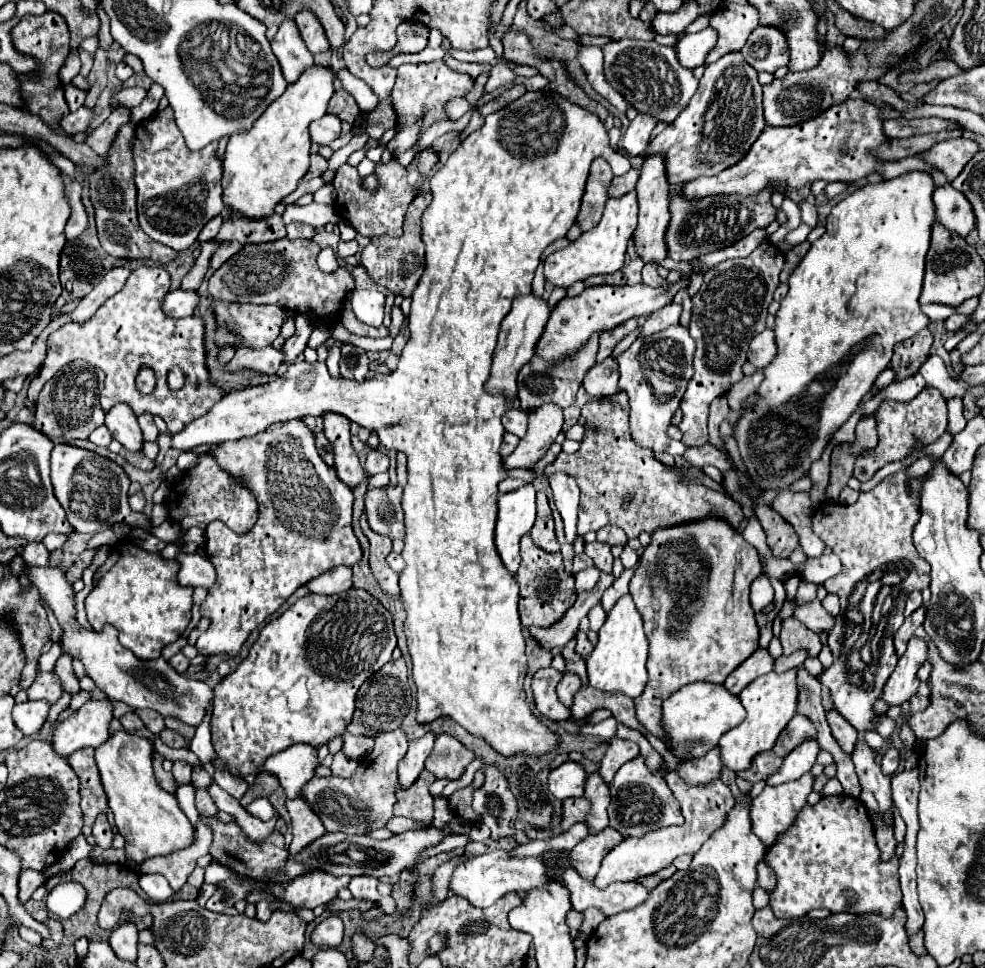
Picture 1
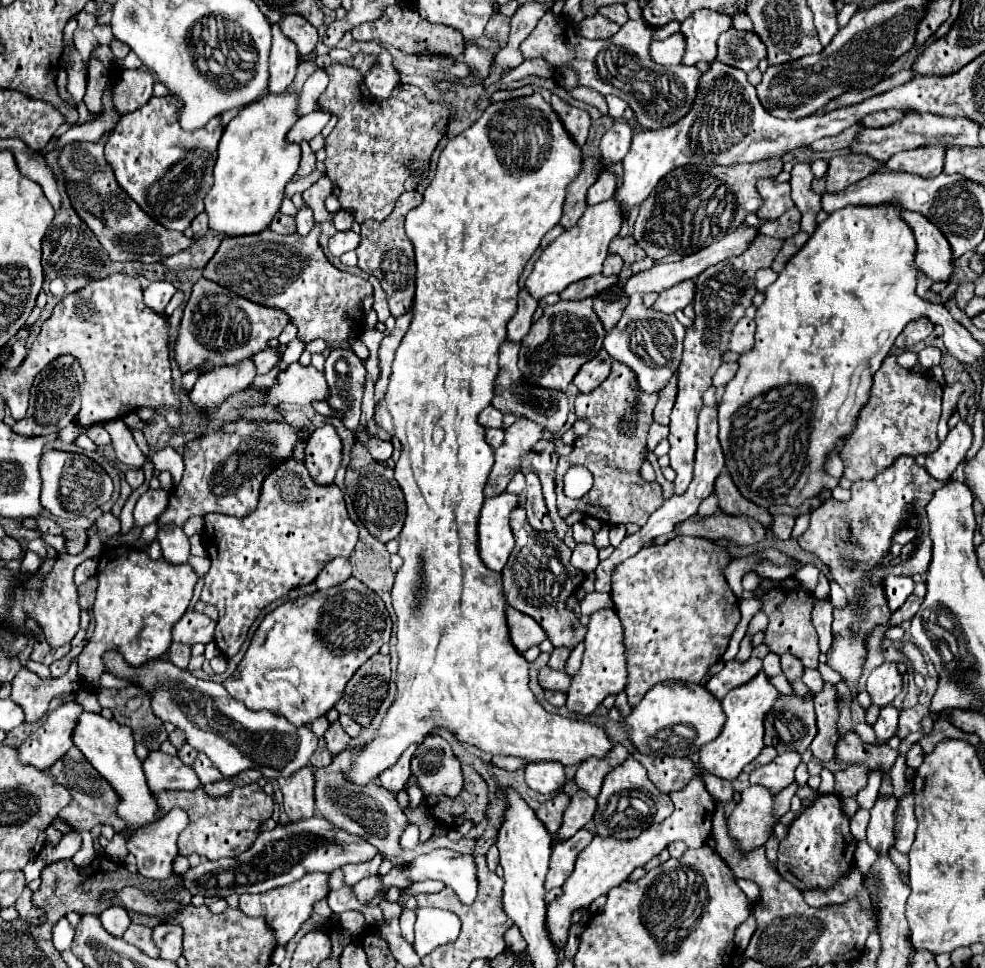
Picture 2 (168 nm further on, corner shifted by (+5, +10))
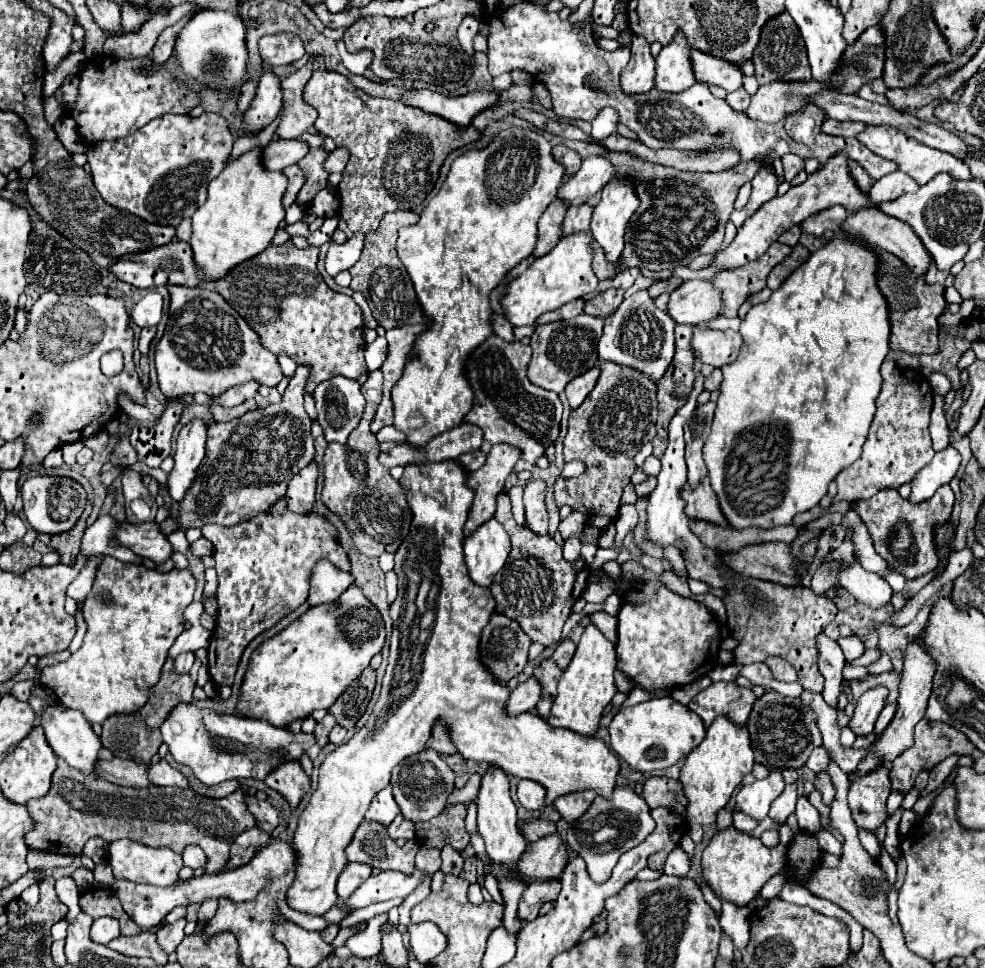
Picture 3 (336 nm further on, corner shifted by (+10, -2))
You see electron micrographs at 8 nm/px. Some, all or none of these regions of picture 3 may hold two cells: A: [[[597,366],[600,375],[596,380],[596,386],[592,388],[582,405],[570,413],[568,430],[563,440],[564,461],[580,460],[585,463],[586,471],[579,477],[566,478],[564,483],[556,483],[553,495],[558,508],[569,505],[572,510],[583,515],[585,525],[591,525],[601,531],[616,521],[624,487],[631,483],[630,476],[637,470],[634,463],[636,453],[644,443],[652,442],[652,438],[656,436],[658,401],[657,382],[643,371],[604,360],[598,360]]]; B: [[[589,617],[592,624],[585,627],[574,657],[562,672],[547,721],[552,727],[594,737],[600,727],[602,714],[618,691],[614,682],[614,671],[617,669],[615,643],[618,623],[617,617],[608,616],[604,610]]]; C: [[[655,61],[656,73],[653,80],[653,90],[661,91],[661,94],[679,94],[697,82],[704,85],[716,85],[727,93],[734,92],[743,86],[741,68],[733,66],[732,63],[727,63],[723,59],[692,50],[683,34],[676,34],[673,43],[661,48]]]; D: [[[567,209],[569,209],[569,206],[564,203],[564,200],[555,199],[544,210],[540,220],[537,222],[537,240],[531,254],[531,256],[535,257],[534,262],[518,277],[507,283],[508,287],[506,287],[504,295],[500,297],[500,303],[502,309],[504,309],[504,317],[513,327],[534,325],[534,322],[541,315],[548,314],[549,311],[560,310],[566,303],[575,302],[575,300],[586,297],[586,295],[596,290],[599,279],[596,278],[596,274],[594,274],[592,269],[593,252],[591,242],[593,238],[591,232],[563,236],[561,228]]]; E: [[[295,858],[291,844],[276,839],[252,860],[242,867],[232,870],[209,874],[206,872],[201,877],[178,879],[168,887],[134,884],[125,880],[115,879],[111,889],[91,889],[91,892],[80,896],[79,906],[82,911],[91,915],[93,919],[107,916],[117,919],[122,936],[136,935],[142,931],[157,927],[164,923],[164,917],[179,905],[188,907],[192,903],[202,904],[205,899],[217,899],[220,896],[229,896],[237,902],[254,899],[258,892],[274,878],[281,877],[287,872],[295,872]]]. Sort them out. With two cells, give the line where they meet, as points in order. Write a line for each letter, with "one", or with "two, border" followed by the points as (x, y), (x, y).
A: one
B: two, border (592, 624), (603, 634), (614, 644)
C: two, border (692, 50), (688, 55), (688, 61), (691, 64), (692, 76), (696, 82)
D: two, border (562, 235), (557, 243), (547, 252), (535, 258)
E: two, border (111, 889), (123, 911), (142, 930)

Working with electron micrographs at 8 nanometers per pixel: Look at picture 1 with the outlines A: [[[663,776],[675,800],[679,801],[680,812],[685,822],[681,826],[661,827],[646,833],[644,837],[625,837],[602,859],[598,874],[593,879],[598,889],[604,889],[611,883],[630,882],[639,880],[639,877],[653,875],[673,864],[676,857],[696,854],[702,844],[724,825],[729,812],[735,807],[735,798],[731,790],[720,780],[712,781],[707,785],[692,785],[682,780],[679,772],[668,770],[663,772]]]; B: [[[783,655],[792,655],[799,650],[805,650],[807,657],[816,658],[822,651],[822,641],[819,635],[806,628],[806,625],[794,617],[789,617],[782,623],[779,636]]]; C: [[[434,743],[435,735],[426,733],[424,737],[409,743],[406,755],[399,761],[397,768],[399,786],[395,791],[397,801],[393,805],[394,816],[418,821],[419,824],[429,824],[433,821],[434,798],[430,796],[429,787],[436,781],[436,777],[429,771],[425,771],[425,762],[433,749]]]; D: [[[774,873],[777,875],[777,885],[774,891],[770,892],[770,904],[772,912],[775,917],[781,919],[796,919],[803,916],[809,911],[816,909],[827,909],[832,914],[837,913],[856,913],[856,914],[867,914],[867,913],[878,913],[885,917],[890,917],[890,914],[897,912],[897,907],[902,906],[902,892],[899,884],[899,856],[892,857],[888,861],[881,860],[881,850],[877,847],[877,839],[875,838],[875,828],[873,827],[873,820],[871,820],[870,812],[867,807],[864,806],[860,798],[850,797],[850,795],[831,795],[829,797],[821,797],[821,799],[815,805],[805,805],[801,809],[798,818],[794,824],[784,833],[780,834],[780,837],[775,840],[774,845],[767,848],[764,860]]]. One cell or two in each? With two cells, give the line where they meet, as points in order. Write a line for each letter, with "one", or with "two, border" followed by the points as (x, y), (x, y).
A: one
B: one
C: two, border (424, 769), (408, 787), (398, 787)
D: one

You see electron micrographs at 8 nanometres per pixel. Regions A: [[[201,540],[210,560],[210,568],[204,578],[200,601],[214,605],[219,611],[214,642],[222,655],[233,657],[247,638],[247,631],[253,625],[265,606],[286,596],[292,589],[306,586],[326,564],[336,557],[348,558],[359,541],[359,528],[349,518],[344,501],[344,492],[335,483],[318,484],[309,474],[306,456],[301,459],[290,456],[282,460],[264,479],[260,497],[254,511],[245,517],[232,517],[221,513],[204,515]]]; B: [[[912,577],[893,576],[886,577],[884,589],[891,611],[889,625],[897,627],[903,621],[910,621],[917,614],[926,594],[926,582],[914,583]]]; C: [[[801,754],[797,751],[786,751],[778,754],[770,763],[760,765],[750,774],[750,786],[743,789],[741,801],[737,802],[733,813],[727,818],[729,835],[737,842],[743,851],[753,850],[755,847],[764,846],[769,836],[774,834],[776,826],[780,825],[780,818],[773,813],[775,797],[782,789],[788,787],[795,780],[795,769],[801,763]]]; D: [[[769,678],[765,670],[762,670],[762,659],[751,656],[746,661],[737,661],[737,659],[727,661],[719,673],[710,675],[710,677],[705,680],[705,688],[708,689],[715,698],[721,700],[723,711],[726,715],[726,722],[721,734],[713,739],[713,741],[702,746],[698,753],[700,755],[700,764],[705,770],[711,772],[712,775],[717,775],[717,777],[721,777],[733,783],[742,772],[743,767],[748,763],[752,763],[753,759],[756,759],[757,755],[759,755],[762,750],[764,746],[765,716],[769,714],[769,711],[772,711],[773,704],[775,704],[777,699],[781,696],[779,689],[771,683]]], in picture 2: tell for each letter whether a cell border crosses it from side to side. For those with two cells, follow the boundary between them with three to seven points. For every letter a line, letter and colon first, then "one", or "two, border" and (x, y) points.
A: one
B: two, border (916, 584), (912, 592), (894, 612)
C: two, border (750, 785), (764, 785), (776, 793)
D: two, border (762, 670), (759, 670), (748, 680), (735, 686), (722, 700)

